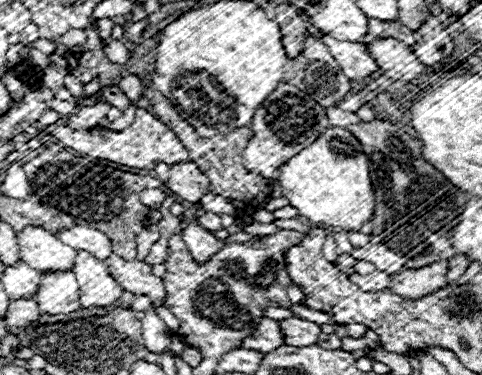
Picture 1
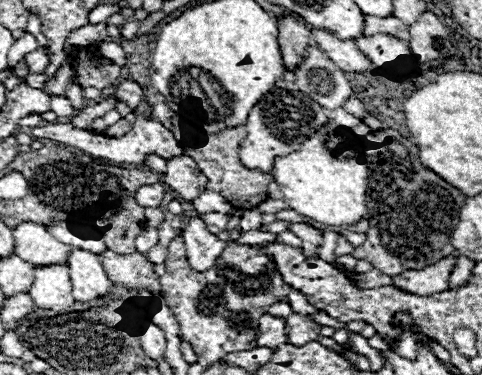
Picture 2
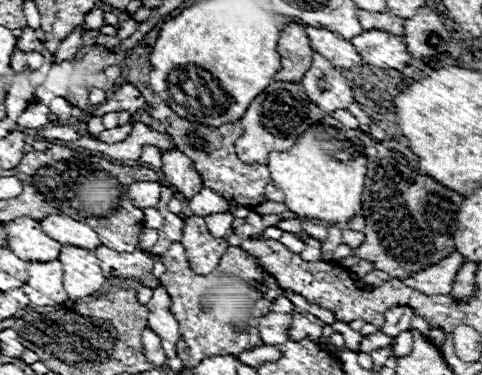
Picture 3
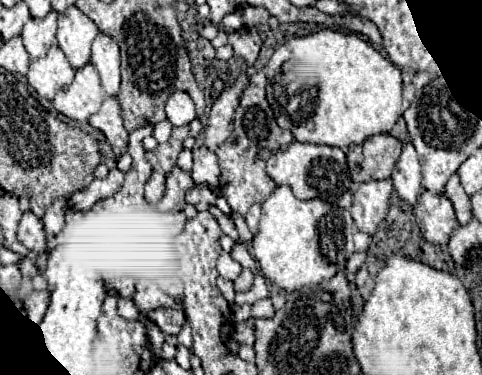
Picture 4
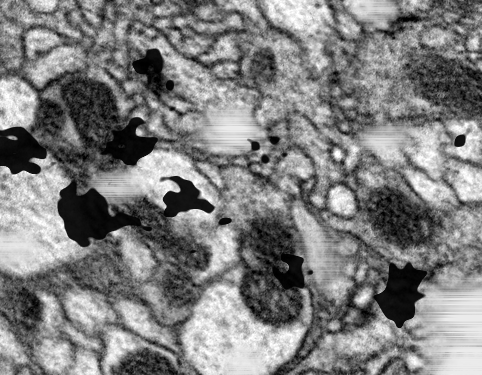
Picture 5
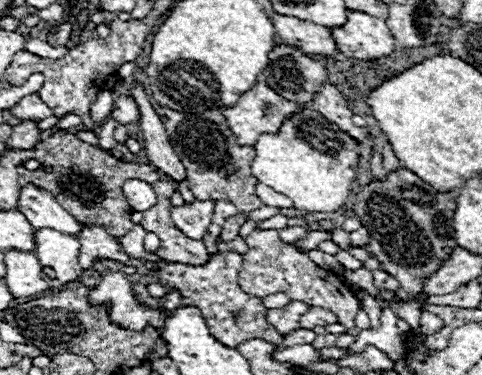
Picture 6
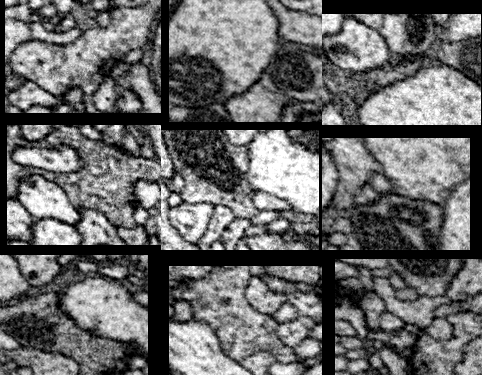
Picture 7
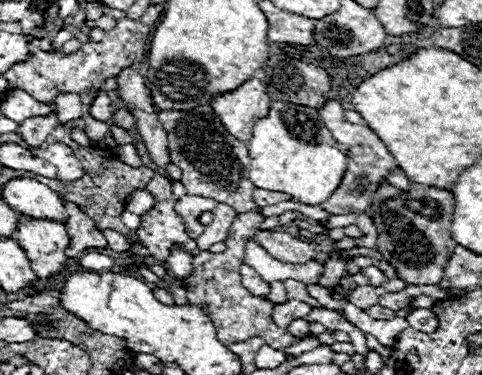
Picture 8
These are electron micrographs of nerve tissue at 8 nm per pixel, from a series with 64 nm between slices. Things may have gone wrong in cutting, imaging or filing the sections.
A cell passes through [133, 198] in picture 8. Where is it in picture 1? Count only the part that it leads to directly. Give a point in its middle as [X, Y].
[153, 197]

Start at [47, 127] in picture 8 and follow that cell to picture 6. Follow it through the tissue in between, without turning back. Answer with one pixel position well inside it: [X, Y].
[25, 135]

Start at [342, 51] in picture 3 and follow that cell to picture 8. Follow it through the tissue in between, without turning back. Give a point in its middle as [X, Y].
[284, 27]

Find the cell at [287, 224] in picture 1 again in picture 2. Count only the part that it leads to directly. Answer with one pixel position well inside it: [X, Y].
[312, 241]

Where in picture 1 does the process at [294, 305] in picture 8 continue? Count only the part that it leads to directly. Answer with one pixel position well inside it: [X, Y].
[268, 336]

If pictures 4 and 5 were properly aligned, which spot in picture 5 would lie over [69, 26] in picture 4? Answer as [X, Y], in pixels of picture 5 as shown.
[477, 182]

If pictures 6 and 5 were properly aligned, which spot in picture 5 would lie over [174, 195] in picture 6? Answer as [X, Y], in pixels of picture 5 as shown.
[308, 192]

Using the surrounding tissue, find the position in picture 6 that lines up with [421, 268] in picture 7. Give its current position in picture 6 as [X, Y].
[408, 259]

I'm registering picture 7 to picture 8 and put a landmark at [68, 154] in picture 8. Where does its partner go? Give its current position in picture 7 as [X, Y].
[74, 149]

